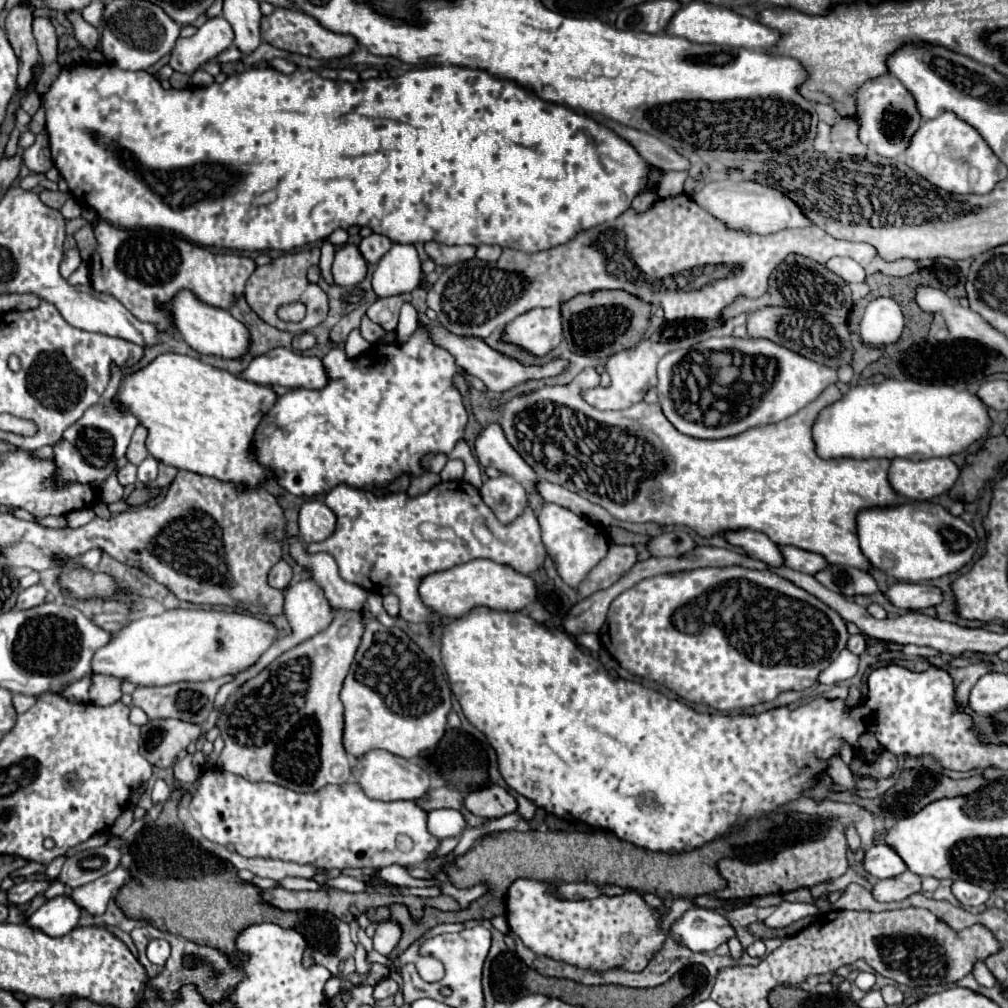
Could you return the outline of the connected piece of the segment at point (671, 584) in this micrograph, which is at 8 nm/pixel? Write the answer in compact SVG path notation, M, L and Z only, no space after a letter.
M706 567L706 569L694 569L694 571L656 575L650 579L642 579L634 587L626 589L622 595L618 595L612 601L606 623L600 629L600 639L602 639L604 647L608 649L608 653L632 675L646 677L660 685L666 685L670 691L674 691L676 695L680 695L682 699L686 699L690 703L706 703L718 711L732 711L732 709L746 709L746 707L758 705L762 701L772 701L782 691L792 691L792 689L800 691L800 689L806 689L812 683L816 683L818 673L822 669L826 669L846 647L848 629L846 629L844 619L834 609L830 609L814 595L806 593L804 589L796 587L788 579L778 577L772 571L752 571L752 569L742 569L742 567L724 567L724 569Z

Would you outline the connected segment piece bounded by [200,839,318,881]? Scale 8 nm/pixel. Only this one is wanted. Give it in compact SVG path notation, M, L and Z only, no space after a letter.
M200 839L200 845L208 851L212 851L214 855L218 855L224 861L230 861L236 869L250 869L252 873L256 873L258 877L268 877L268 879L286 879L286 877L314 877L318 873L318 867L314 865L298 865L298 863L290 863L290 861L278 861L278 859L246 859L238 853L228 853L228 849L214 845L206 839Z

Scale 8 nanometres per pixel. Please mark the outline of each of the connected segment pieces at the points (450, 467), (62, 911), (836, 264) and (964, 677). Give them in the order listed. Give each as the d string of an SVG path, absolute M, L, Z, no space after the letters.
M454 459L454 461L446 463L446 467L440 473L440 477L444 481L460 481L462 479L462 471L464 471L464 463L460 459Z
M60 895L46 901L32 917L28 917L28 925L44 931L52 937L62 937L70 933L80 919L80 907L68 897Z
M832 257L828 263L826 263L826 267L832 271L832 273L836 273L836 275L840 275L846 283L862 283L864 281L864 269L856 263L856 261L852 261L852 259L848 259L848 257Z
M970 663L970 665L958 667L958 669L950 669L950 667L944 667L944 669L948 669L956 681L956 705L962 709L964 703L968 703L970 689L986 671L990 671L990 665L988 663Z

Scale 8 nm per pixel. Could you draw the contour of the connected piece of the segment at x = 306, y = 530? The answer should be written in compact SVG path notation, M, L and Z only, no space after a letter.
M310 499L300 507L300 537L308 543L318 543L334 535L336 531L336 515L326 503Z

